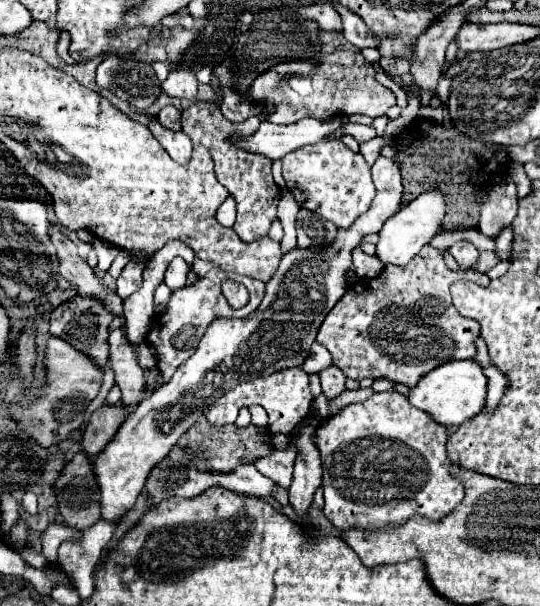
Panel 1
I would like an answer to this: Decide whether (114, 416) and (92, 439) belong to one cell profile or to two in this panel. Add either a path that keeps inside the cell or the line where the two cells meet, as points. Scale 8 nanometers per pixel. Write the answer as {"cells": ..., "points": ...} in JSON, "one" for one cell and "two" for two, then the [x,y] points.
{"cells":"one","points":[[101,431]]}

